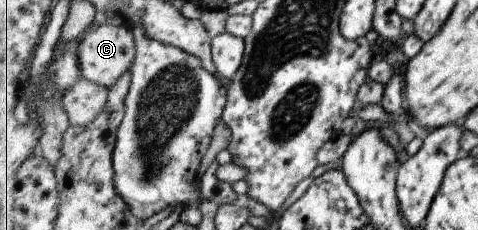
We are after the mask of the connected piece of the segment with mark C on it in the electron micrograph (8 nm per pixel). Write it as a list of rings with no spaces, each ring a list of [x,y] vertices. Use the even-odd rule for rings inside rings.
[[[116,25],[92,26],[81,36],[80,47],[78,47],[78,59],[80,59],[83,77],[107,88],[116,85],[126,71],[131,71],[136,53],[137,41],[132,30]]]

